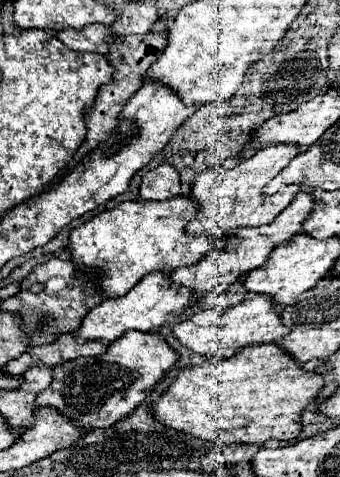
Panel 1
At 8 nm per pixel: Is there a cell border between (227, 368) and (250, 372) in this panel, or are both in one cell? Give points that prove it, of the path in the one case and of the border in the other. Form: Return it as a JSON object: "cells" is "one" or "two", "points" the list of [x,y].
{"cells":"one","points":[[239,369]]}

